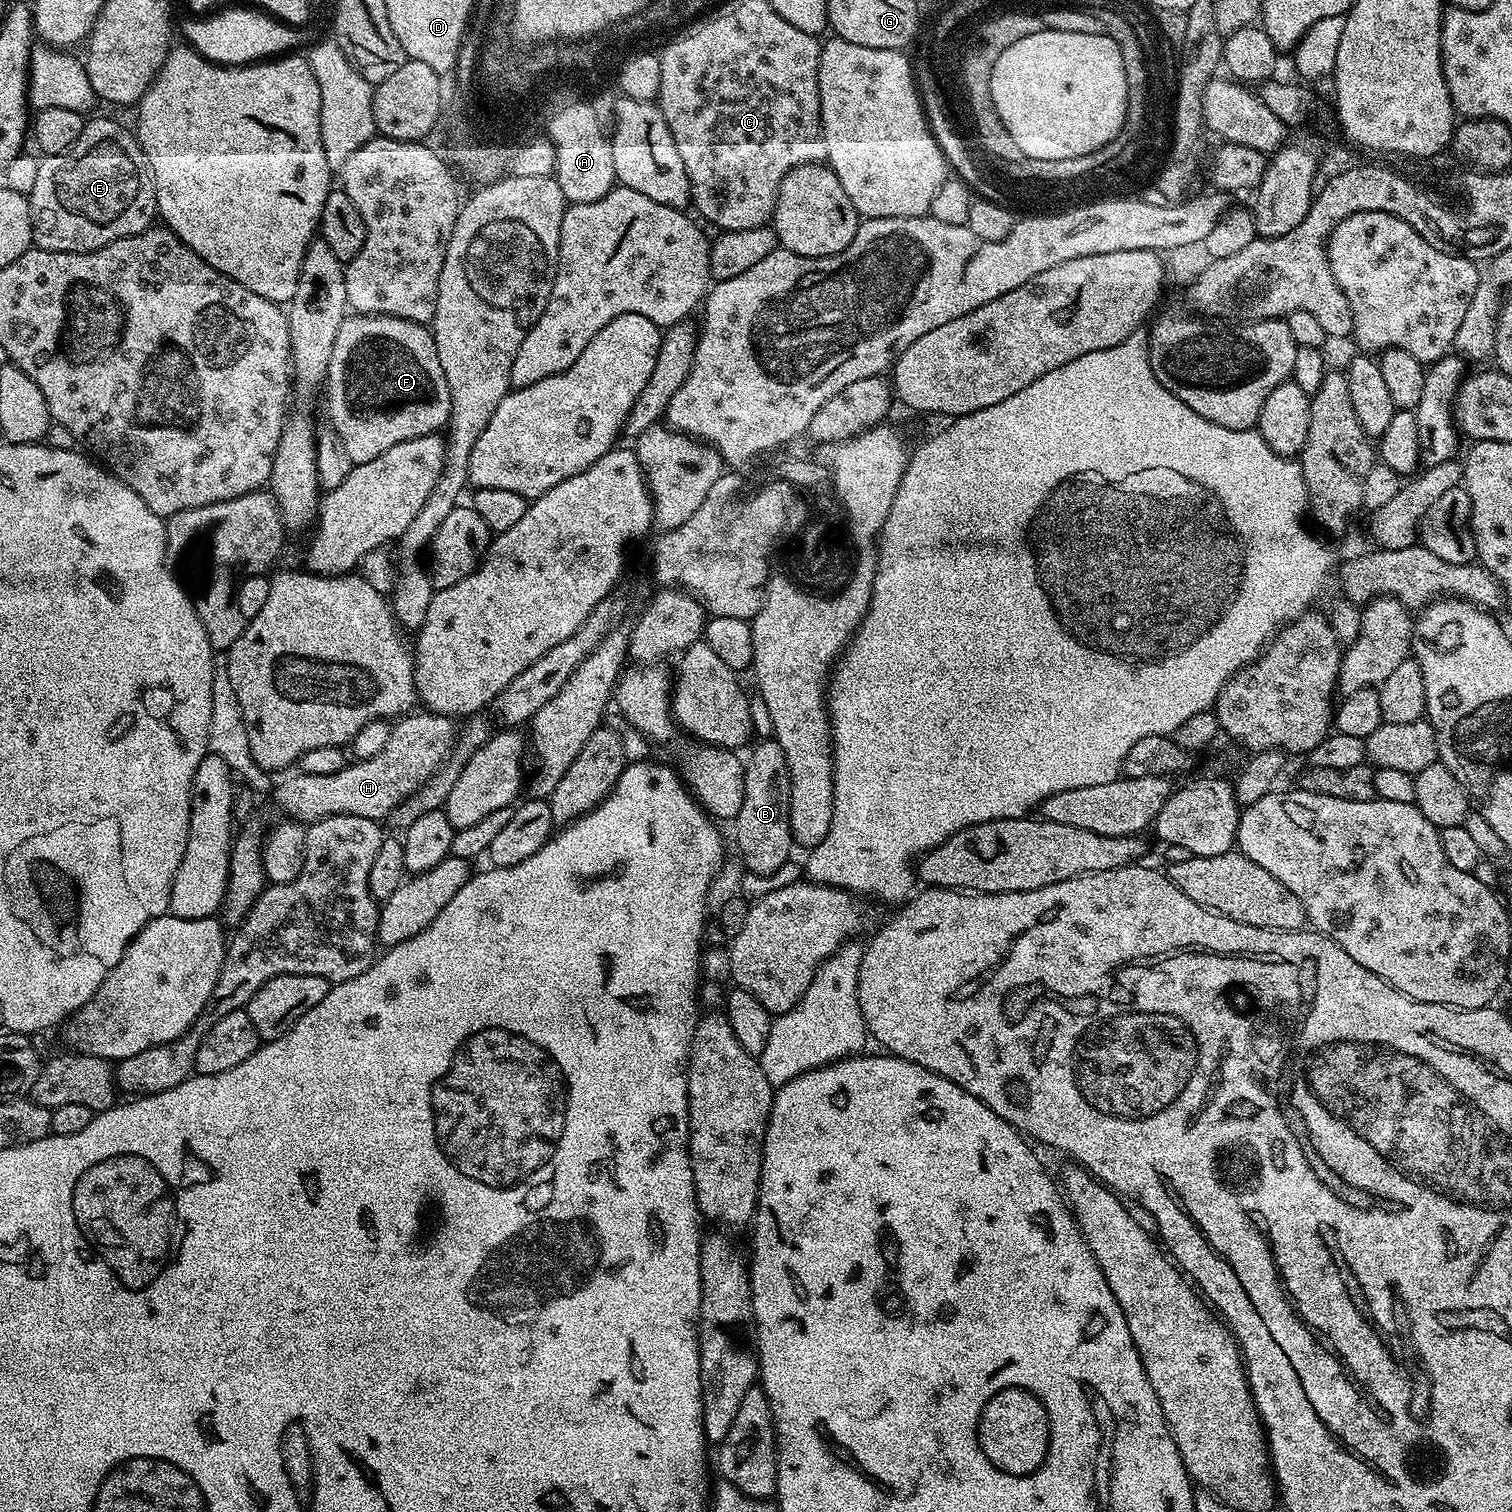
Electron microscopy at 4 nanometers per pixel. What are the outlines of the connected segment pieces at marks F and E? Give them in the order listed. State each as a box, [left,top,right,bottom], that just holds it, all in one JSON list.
[[327,316,450,465],[26,119,158,252]]

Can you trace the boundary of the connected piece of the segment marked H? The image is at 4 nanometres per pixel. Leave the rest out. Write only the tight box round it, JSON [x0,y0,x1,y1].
[275,710,458,822]

